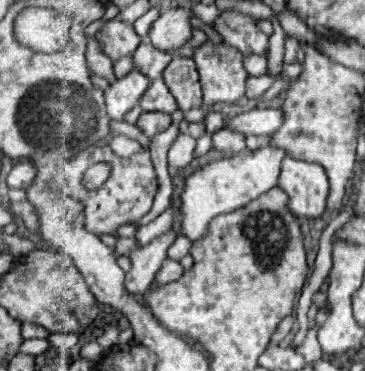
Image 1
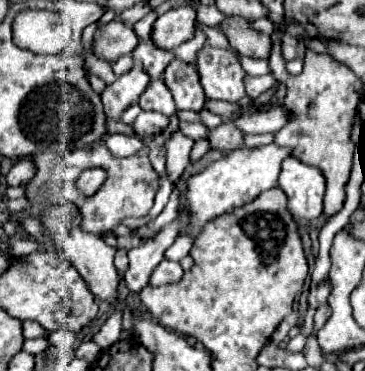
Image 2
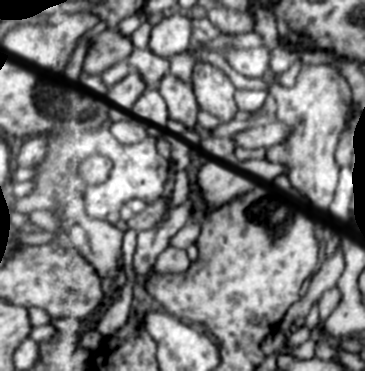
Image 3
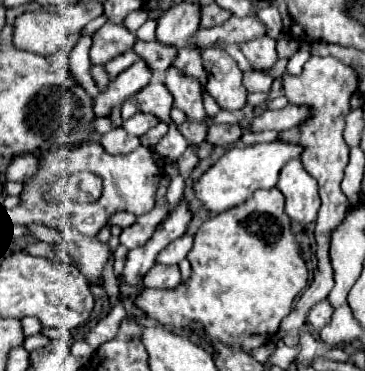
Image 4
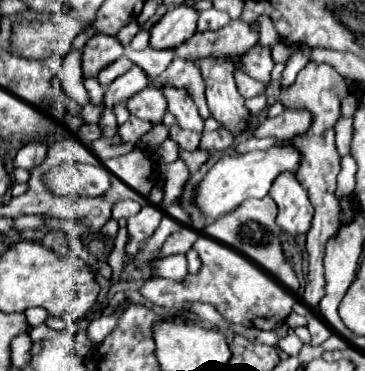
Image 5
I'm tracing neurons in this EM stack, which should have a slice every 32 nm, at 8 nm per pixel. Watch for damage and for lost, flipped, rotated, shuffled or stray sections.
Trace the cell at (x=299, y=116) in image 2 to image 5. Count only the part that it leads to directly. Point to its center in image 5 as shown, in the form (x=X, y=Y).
(x=319, y=89)

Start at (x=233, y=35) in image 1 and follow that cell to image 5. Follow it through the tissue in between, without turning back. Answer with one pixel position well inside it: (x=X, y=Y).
(x=258, y=61)

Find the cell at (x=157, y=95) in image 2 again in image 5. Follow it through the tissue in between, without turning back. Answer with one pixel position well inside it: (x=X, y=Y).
(x=151, y=105)

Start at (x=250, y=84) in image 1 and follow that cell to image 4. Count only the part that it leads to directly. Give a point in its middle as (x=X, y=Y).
(x=255, y=83)

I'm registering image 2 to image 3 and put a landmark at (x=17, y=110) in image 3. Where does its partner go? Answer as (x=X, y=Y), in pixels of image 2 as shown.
(x=5, y=131)

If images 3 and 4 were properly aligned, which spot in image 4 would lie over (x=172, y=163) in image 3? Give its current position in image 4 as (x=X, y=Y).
(x=165, y=175)

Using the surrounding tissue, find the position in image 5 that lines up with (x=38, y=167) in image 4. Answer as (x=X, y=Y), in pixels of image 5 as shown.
(x=46, y=156)

